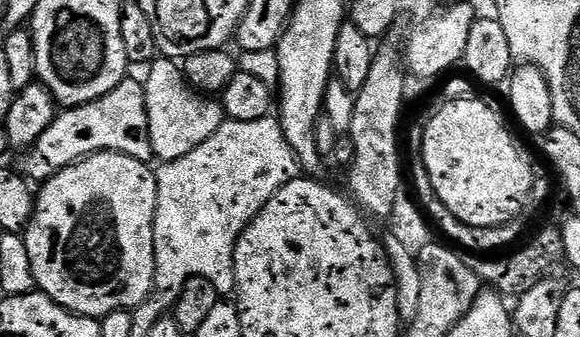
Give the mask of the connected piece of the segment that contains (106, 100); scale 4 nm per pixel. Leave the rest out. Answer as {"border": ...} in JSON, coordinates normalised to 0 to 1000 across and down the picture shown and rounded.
{"border":[[[210,237],[200,261],[188,267],[188,279],[152,309],[103,329],[84,386],[78,386],[59,433],[38,454],[36,510],[55,540],[72,540],[162,451],[207,451],[238,475],[262,472],[252,267],[240,237]]]}

